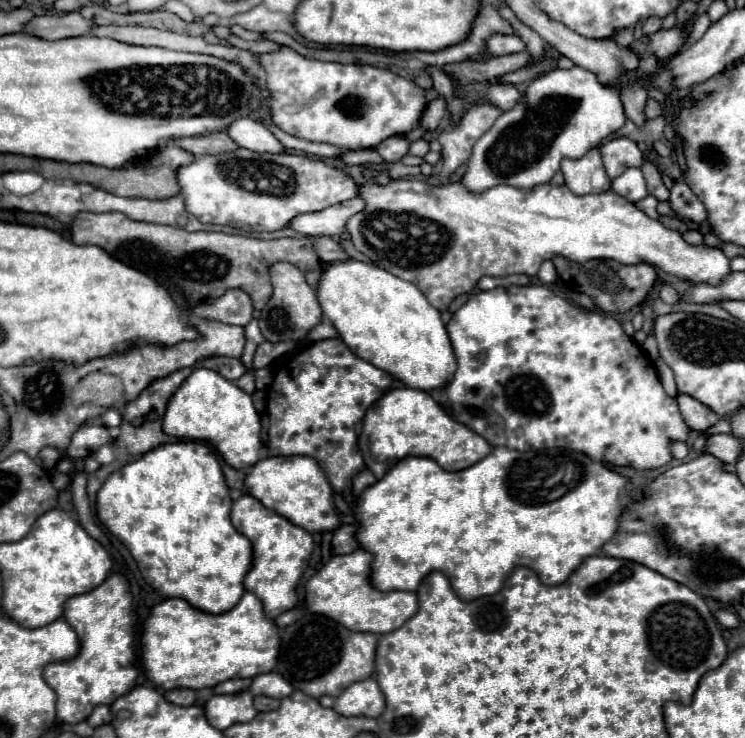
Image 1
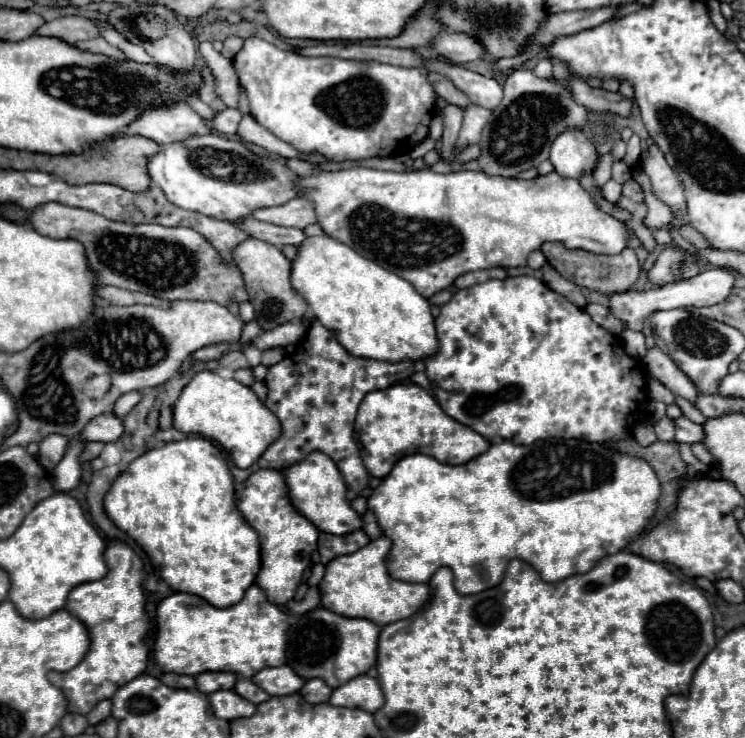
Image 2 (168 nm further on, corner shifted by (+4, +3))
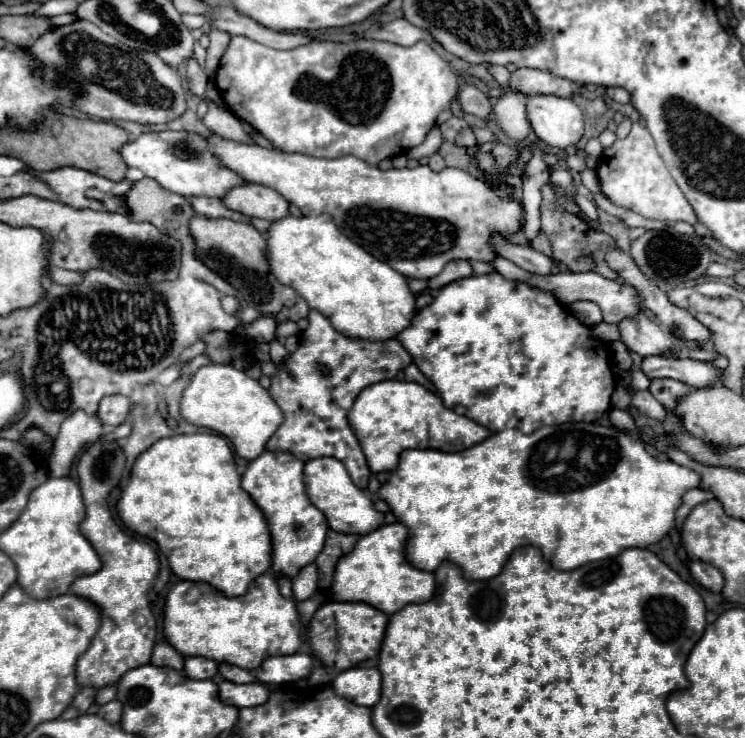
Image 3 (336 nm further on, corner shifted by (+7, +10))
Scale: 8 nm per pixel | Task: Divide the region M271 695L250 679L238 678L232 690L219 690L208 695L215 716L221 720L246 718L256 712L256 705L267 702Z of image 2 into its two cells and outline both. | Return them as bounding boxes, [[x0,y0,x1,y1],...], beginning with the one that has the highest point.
[[233,677,272,705],[208,690,256,720]]

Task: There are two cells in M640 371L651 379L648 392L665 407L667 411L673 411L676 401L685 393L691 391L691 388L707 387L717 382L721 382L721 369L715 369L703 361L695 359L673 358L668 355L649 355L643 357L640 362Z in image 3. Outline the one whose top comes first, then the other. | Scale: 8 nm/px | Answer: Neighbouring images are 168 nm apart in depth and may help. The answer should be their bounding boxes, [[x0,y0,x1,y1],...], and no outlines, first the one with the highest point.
[[640,355,721,388],[648,377,691,411]]

